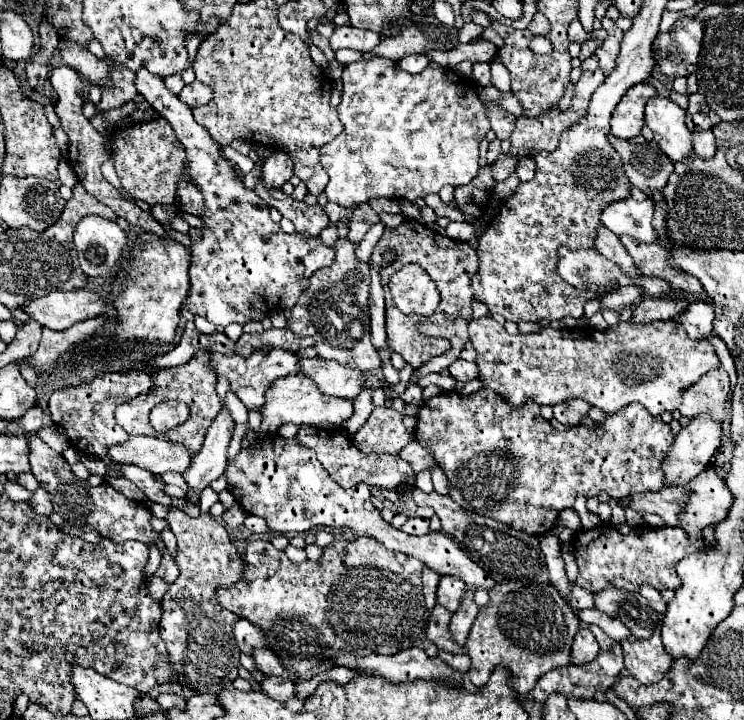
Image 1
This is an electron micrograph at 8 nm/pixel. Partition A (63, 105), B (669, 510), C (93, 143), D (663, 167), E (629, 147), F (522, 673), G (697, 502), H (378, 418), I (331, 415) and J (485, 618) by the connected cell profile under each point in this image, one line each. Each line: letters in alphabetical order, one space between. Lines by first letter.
A C
B
D E
F J
G
H
I

